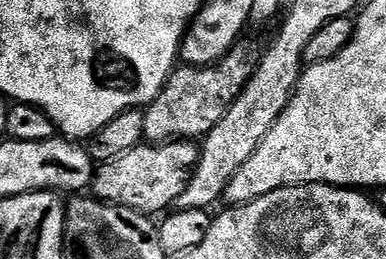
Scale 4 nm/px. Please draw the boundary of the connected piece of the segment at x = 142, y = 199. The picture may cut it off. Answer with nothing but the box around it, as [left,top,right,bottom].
[91,139,200,214]

